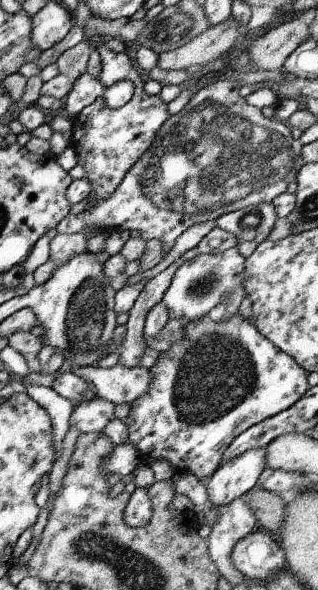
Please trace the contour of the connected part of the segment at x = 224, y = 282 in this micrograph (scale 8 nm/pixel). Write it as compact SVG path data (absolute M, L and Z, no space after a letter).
M237 247L217 253L197 254L191 260L184 261L173 274L172 282L161 301L162 305L168 309L171 318L183 322L208 317L210 309L224 300L229 292L244 287L244 261Z

